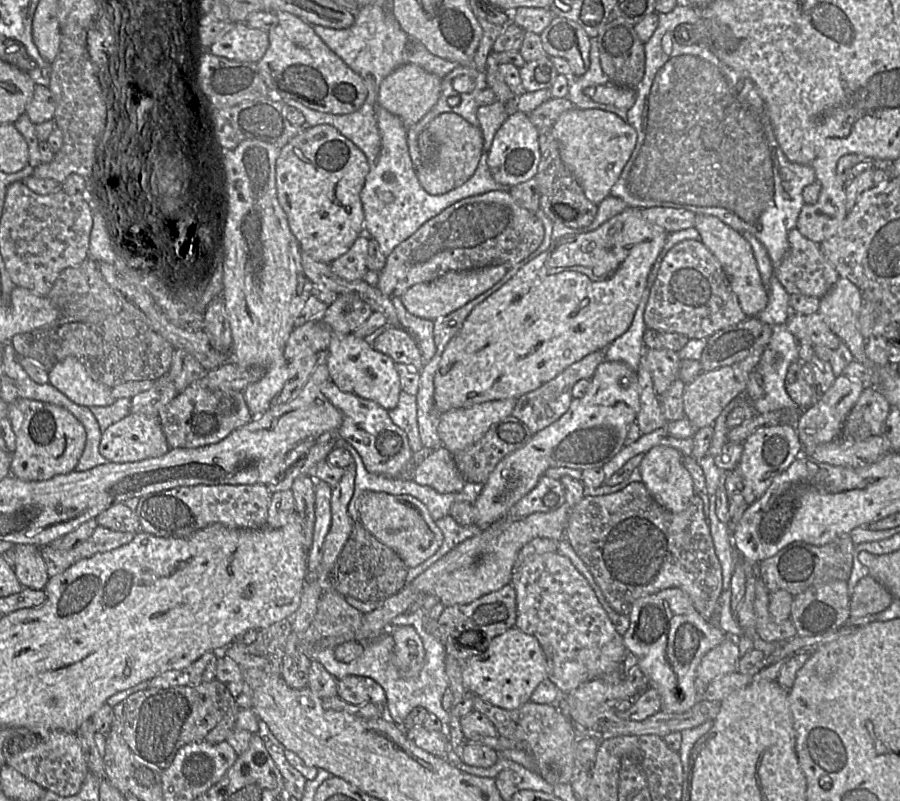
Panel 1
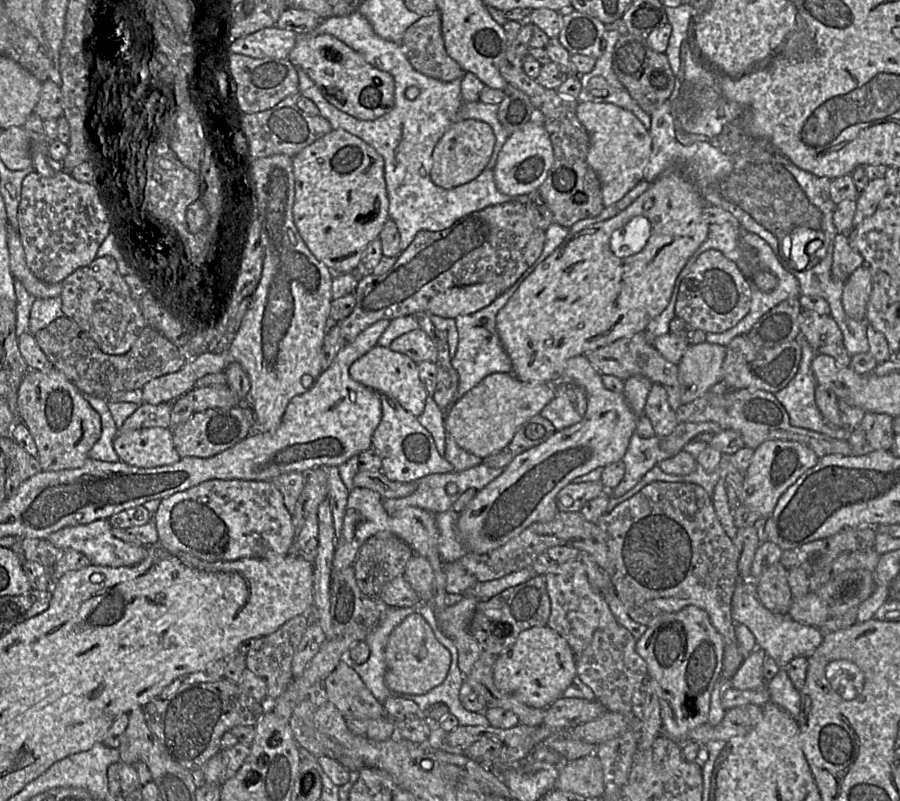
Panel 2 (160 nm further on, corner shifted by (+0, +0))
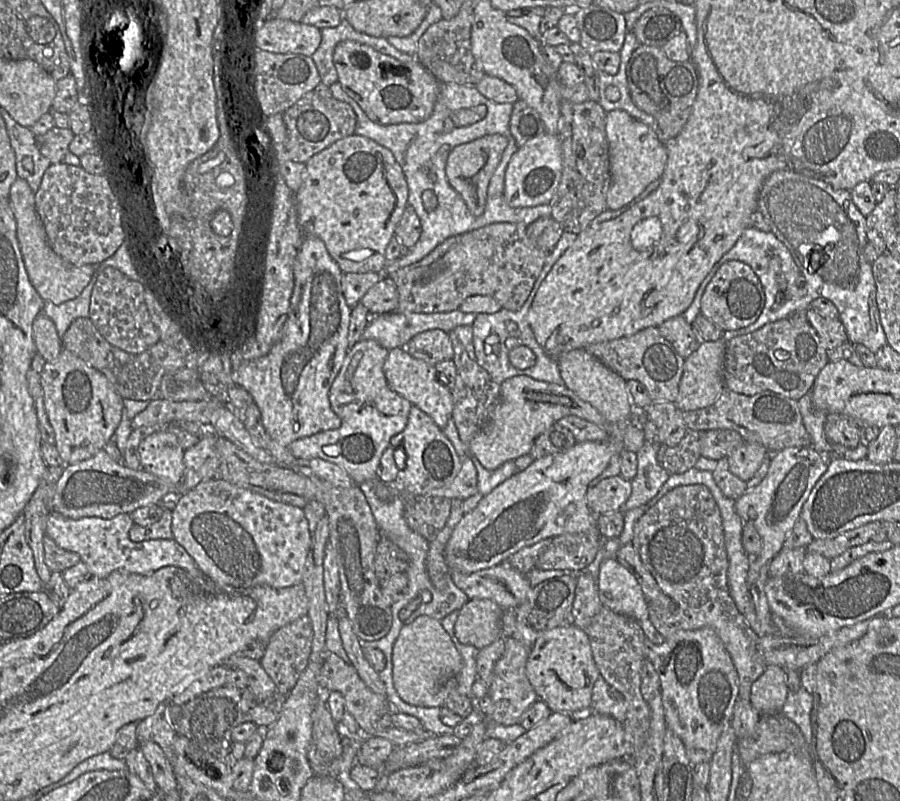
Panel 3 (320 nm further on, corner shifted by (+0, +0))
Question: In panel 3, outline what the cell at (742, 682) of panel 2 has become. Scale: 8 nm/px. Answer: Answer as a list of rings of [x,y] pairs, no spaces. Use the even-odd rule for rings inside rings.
[[[766,665],[763,674],[752,684],[749,702],[761,714],[782,713],[789,688],[785,671]]]

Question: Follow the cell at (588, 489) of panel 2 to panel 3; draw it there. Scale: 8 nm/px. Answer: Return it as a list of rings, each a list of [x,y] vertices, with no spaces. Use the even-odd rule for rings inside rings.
[[[620,475],[609,477],[588,488],[587,505],[595,515],[618,512],[631,496],[631,492],[631,481]]]

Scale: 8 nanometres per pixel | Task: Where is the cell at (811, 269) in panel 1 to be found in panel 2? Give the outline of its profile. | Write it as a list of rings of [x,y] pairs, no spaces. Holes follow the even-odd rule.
[[[848,233],[838,234],[828,245],[832,248],[832,275],[842,281],[860,266],[865,265],[862,255],[849,244]]]

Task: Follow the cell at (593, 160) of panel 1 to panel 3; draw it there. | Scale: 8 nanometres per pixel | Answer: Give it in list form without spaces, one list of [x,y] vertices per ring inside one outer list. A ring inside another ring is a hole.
[[[612,110],[606,113],[605,130],[611,174],[607,207],[610,210],[617,210],[630,203],[648,184],[662,176],[667,160],[667,149],[648,125],[624,110]]]

